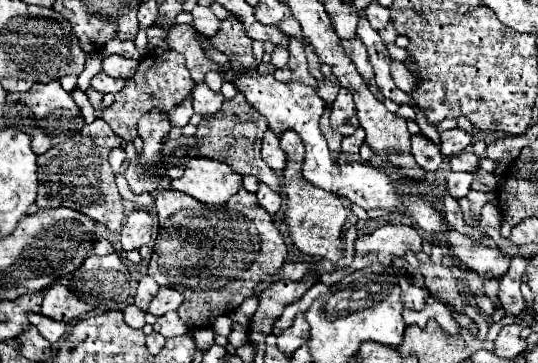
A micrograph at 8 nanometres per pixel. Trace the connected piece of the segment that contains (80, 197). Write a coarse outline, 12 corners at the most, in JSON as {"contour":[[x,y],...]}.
{"contour":[[102,119],[38,157],[40,209],[70,207],[118,231]]}

